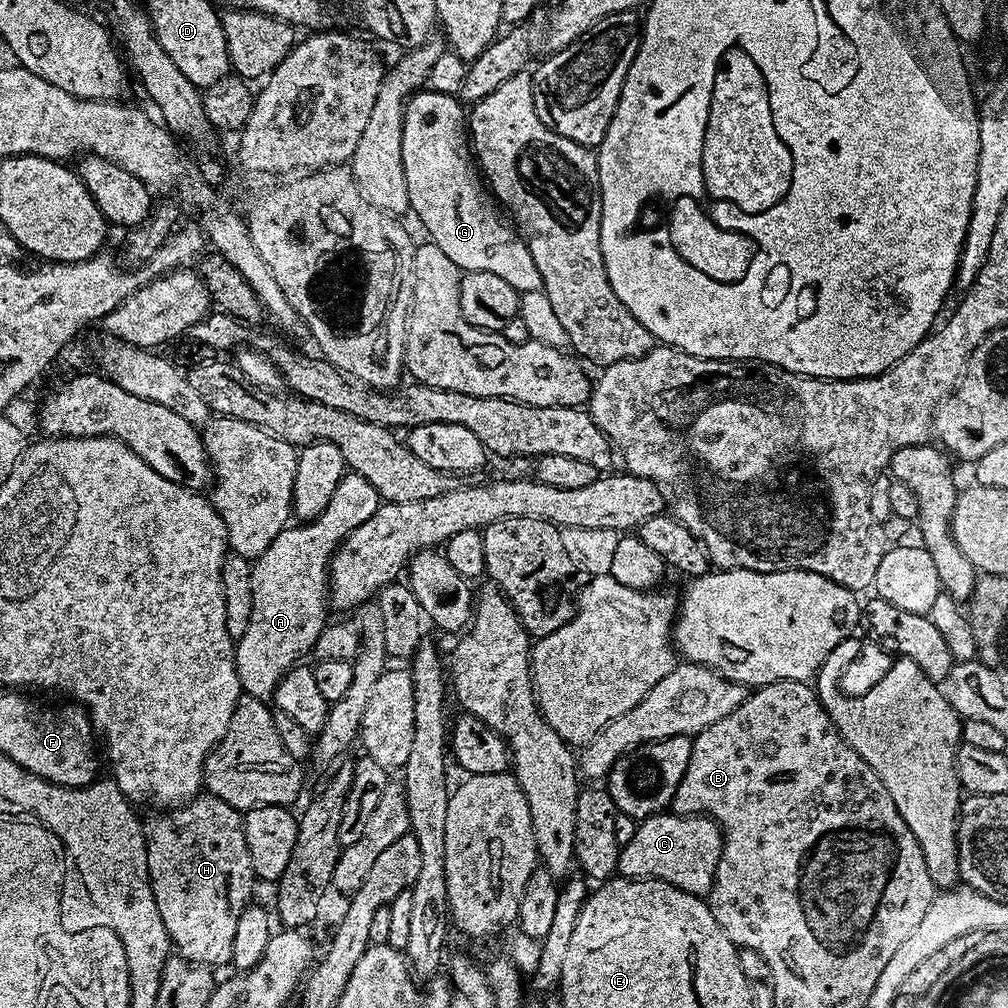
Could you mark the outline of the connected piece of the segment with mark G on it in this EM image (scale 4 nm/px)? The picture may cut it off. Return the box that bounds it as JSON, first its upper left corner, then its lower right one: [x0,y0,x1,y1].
[402,90,544,294]

